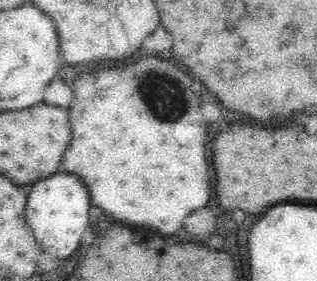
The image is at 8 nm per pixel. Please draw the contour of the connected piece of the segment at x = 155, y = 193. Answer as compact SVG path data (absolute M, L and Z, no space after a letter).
M135 58L133 62L129 64L118 62L116 65L103 66L103 70L89 70L89 72L83 72L75 80L73 84L74 99L71 108L68 110L69 120L71 120L71 130L73 130L73 136L67 150L63 153L61 159L61 170L59 172L71 172L71 174L77 174L85 180L87 184L87 190L89 190L89 196L91 196L91 202L99 208L103 208L105 212L111 212L113 218L121 220L121 222L127 222L127 224L133 224L133 226L149 226L165 236L173 236L181 224L183 224L183 218L189 216L191 212L199 210L199 208L205 208L209 198L211 198L211 184L209 184L209 164L207 164L207 144L209 144L209 136L207 136L207 124L203 120L203 114L201 114L199 96L191 90L193 82L191 78L181 72L175 64L167 62L167 60L161 60L161 58Z

